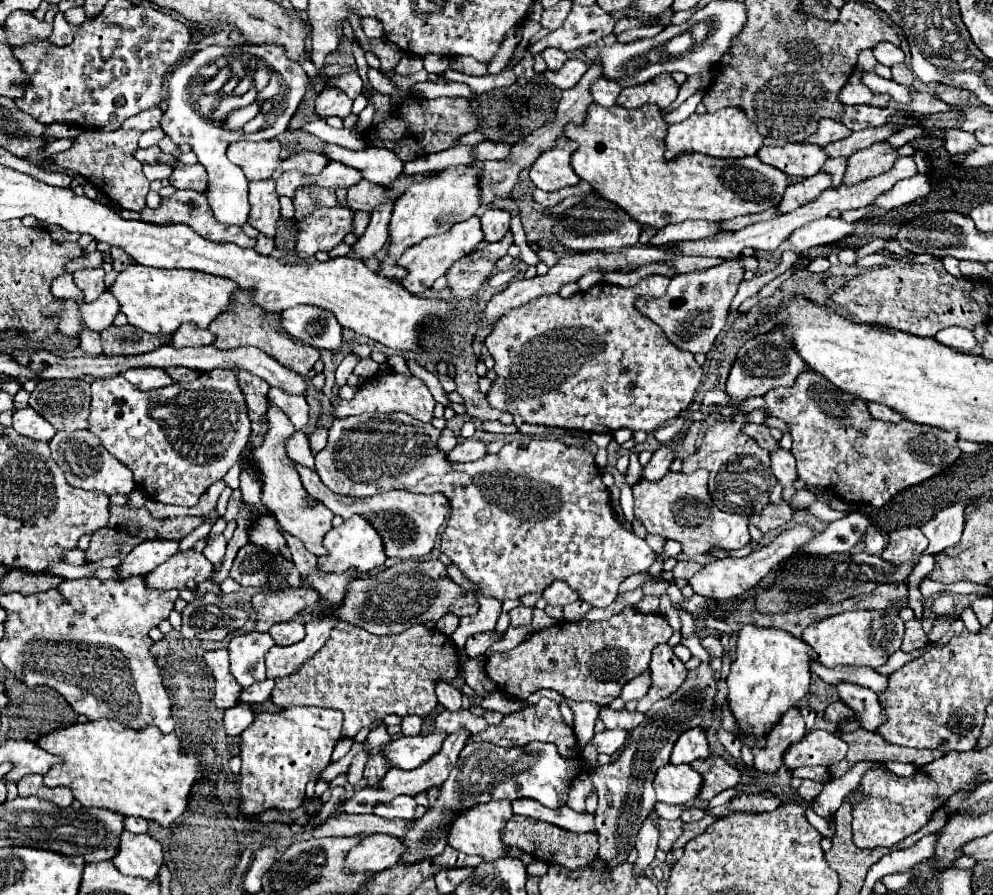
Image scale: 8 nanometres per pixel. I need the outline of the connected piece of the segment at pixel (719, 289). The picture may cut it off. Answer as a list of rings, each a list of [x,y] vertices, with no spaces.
[[[724,260],[714,268],[670,278],[670,286],[662,298],[636,298],[634,306],[656,326],[660,326],[660,330],[666,334],[666,340],[674,342],[674,346],[692,354],[706,354],[726,324],[728,308],[742,282],[742,274],[744,268],[736,260]]]

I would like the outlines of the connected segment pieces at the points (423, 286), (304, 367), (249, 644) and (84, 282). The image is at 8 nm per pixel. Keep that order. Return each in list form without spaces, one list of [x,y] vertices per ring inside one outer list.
[[[474,216],[474,218],[468,218],[466,222],[458,222],[456,226],[452,226],[448,232],[444,232],[442,236],[430,236],[426,240],[422,240],[420,244],[414,244],[410,246],[398,260],[398,266],[402,266],[408,274],[404,278],[400,278],[400,286],[404,288],[410,288],[412,294],[422,294],[426,292],[428,288],[432,288],[434,280],[444,276],[450,266],[460,260],[462,256],[470,254],[472,248],[476,244],[480,244],[484,240],[484,234],[482,234],[482,228],[480,228],[480,218]]]
[[[244,292],[236,294],[236,302],[232,304],[232,312],[224,312],[220,314],[208,328],[212,334],[216,334],[216,342],[214,346],[218,348],[238,348],[238,346],[256,346],[260,350],[264,350],[268,356],[272,356],[274,360],[278,360],[280,364],[284,364],[286,368],[294,370],[294,372],[310,372],[312,366],[318,360],[318,350],[310,348],[310,346],[302,346],[296,344],[288,334],[284,334],[280,330],[280,314],[268,314],[262,308],[258,308],[256,304],[252,304]]]
[[[254,632],[254,634],[234,634],[228,644],[230,654],[230,672],[238,680],[242,688],[252,686],[254,682],[266,680],[264,654],[276,642],[270,634]]]
[[[80,268],[76,270],[74,282],[82,290],[84,302],[92,302],[102,294],[102,268]]]

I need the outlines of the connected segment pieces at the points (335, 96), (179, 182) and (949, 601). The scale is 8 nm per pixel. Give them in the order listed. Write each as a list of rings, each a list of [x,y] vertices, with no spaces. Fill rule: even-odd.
[[[322,90],[314,100],[314,108],[320,118],[344,118],[352,112],[352,100],[342,90]]]
[[[178,164],[172,172],[172,176],[168,178],[170,184],[178,190],[196,190],[196,192],[204,192],[206,190],[206,170],[202,164],[194,164],[194,166],[184,166],[184,164]]]
[[[940,594],[936,598],[936,602],[932,604],[932,610],[936,614],[948,614],[948,612],[954,612],[954,598],[950,594]]]

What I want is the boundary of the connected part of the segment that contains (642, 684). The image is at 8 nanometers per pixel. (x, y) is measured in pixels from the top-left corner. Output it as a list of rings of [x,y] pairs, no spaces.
[[[646,670],[646,672],[642,672],[638,678],[634,678],[632,682],[628,682],[624,688],[622,688],[622,694],[620,694],[620,698],[622,700],[638,700],[638,698],[642,698],[644,694],[648,694],[648,690],[650,690],[650,670]]]

